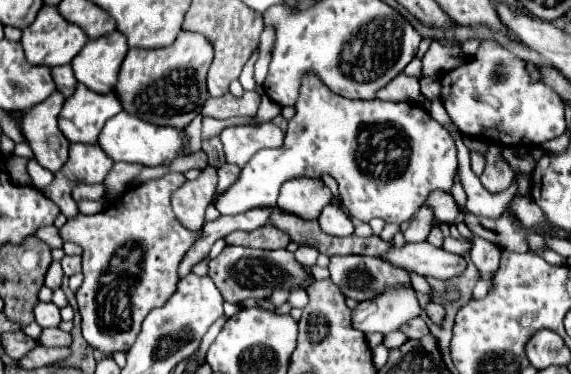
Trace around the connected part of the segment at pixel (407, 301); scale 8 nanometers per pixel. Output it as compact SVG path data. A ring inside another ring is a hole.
M414 288L388 290L386 294L360 302L352 312L352 326L364 334L388 334L420 314Z

